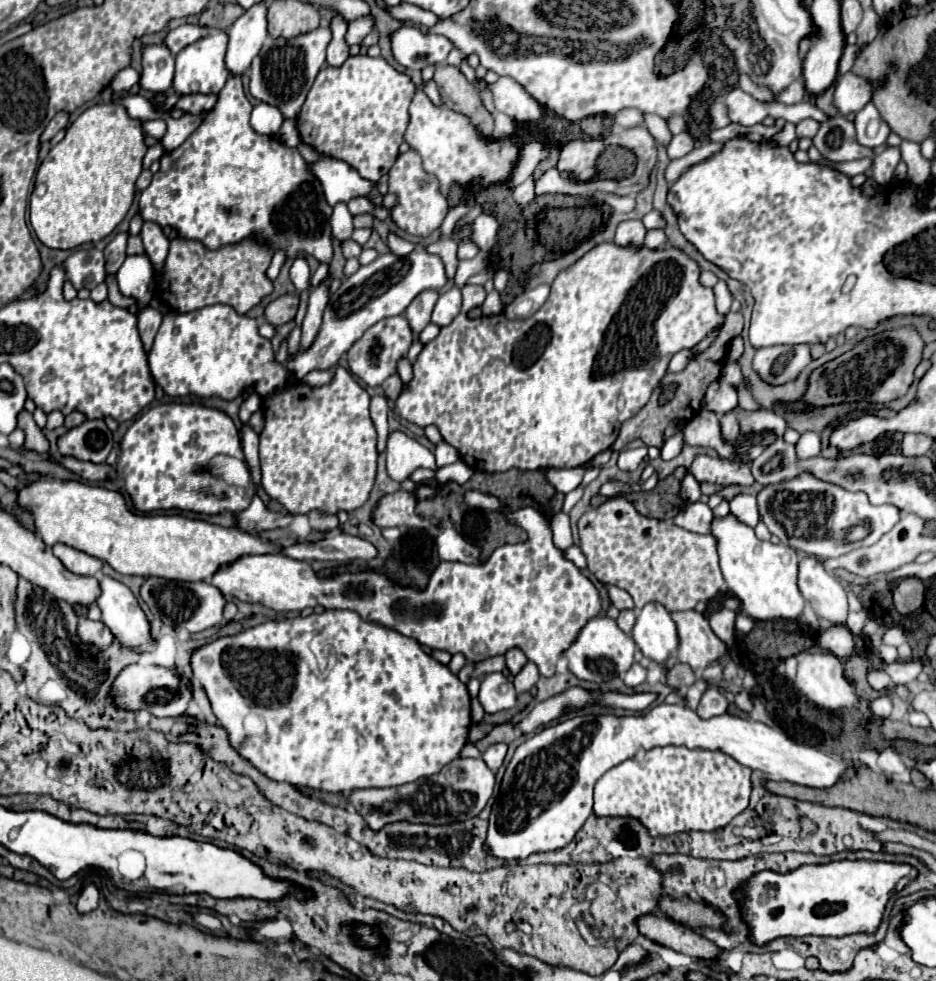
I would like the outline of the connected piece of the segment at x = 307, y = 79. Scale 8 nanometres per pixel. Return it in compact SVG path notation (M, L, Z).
M320 26L304 36L290 40L266 38L260 54L254 58L250 68L250 94L260 102L278 102L284 118L296 118L306 94L326 60L326 46L332 38L328 26Z

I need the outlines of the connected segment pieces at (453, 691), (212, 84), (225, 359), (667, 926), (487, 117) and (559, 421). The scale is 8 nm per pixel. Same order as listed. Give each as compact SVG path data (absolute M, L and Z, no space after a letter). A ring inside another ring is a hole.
M326 610L322 614L312 614L308 618L292 618L292 620L272 620L264 622L260 626L248 628L236 636L226 636L226 638L216 638L200 648L196 648L190 656L190 666L192 666L192 676L204 686L206 696L212 704L212 710L218 718L218 724L228 732L228 738L232 746L240 752L240 756L248 758L260 772L264 772L268 778L278 780L278 782L288 782L292 786L306 786L314 790L324 790L324 792L350 792L356 788L386 788L386 786L400 786L406 782L414 782L422 776L432 776L438 774L448 762L456 760L462 746L466 744L468 730L472 724L470 718L470 696L466 690L466 684L458 680L456 674L448 670L448 666L440 664L434 660L414 638L406 638L396 630L388 630L386 626L374 624L374 622L364 622L356 612L352 610ZM318 630L318 636L312 640L312 650L320 656L320 664L324 666L324 656L328 654L330 648L336 650L336 666L328 672L326 678L316 678L308 664L304 660L298 660L292 652L288 652L288 642L292 636L300 632L310 632Z
M212 30L208 36L188 44L184 50L180 50L174 60L176 60L176 72L174 72L174 82L172 82L172 90L176 90L178 94L218 94L226 80L228 80L228 70L224 70L224 54L226 54L226 44L228 44L228 36L222 30Z
M228 304L204 306L188 314L166 314L148 362L156 384L172 398L220 396L234 400L242 392L254 392L264 400L286 386L286 366L276 362L272 342L258 334L258 320L238 314Z
M648 914L648 916L640 918L638 928L640 928L642 936L646 936L662 946L668 946L676 952L682 952L690 958L720 960L720 956L722 956L722 948L716 946L712 940L694 932L692 928L686 928L682 924L672 922L664 914L658 914L658 916Z
M436 66L434 82L438 84L442 102L462 114L468 114L482 134L492 134L494 116L484 108L478 90L466 80L466 76L456 66Z
M602 242L588 250L580 260L576 260L572 266L564 268L556 280L552 282L552 292L546 304L530 318L524 320L510 320L504 314L496 314L490 318L476 318L470 320L466 312L474 306L480 306L486 298L486 292L482 286L472 286L466 284L462 288L462 298L464 298L464 308L460 316L450 324L444 326L432 342L424 344L418 360L414 362L414 378L410 382L410 388L404 388L400 398L396 400L396 410L398 416L402 416L408 422L414 422L418 426L428 426L434 424L440 428L442 438L452 444L458 452L460 458L474 470L484 470L484 472L506 472L510 468L520 468L520 470L538 470L538 468L576 468L582 466L584 462L592 460L598 452L610 448L618 436L618 428L622 426L624 420L632 418L650 398L650 392L660 384L662 376L666 374L670 358L684 350L684 348L694 348L708 332L712 332L716 326L722 326L726 316L720 314L714 306L714 292L712 288L706 288L700 284L700 266L696 260L684 254L684 250L668 246L660 250L650 250L646 246L636 248L636 246L618 246L614 242Z

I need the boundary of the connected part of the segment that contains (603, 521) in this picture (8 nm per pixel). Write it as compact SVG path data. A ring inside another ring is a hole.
M612 498L608 502L604 502L602 506L598 508L590 508L580 520L578 520L578 532L580 532L580 546L588 558L588 570L604 584L612 584L612 586L618 586L618 588L624 588L626 592L630 592L630 596L634 598L634 604L636 604L636 610L642 610L646 604L650 602L658 602L662 604L668 612L676 612L676 610L692 610L698 602L708 602L710 598L714 598L716 594L724 592L726 586L724 586L724 578L722 578L722 572L720 572L720 566L718 566L718 548L716 548L716 538L712 534L694 534L694 532L688 532L676 524L666 524L664 520L654 520L654 518L646 518L642 514L636 512L636 508L626 500L626 498Z

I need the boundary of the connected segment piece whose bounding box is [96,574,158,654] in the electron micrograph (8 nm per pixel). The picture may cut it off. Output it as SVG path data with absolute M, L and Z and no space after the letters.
M98 574L98 578L100 578L102 594L100 594L100 598L98 598L96 604L100 606L100 610L102 610L102 622L112 632L114 640L120 642L122 646L130 648L132 652L138 652L138 654L150 654L150 652L154 652L158 642L150 634L150 622L148 622L144 610L140 608L138 600L134 598L132 590L126 584L122 584L122 582L118 582L118 580L110 578L110 576Z

